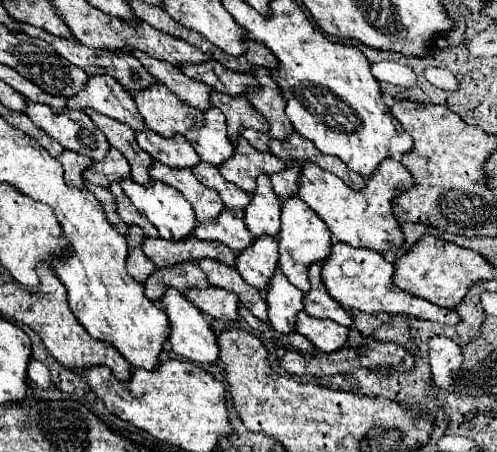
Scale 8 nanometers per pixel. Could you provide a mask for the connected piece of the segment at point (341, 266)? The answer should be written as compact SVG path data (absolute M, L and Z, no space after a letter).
M334 243L332 255L322 263L322 281L328 293L348 311L358 309L368 315L374 315L374 313L410 315L416 319L436 321L444 325L460 323L460 315L454 309L440 309L438 305L422 301L420 297L412 297L410 293L396 287L392 277L394 277L394 265L388 263L380 253L372 249L354 249L354 247L348 247L346 243Z

